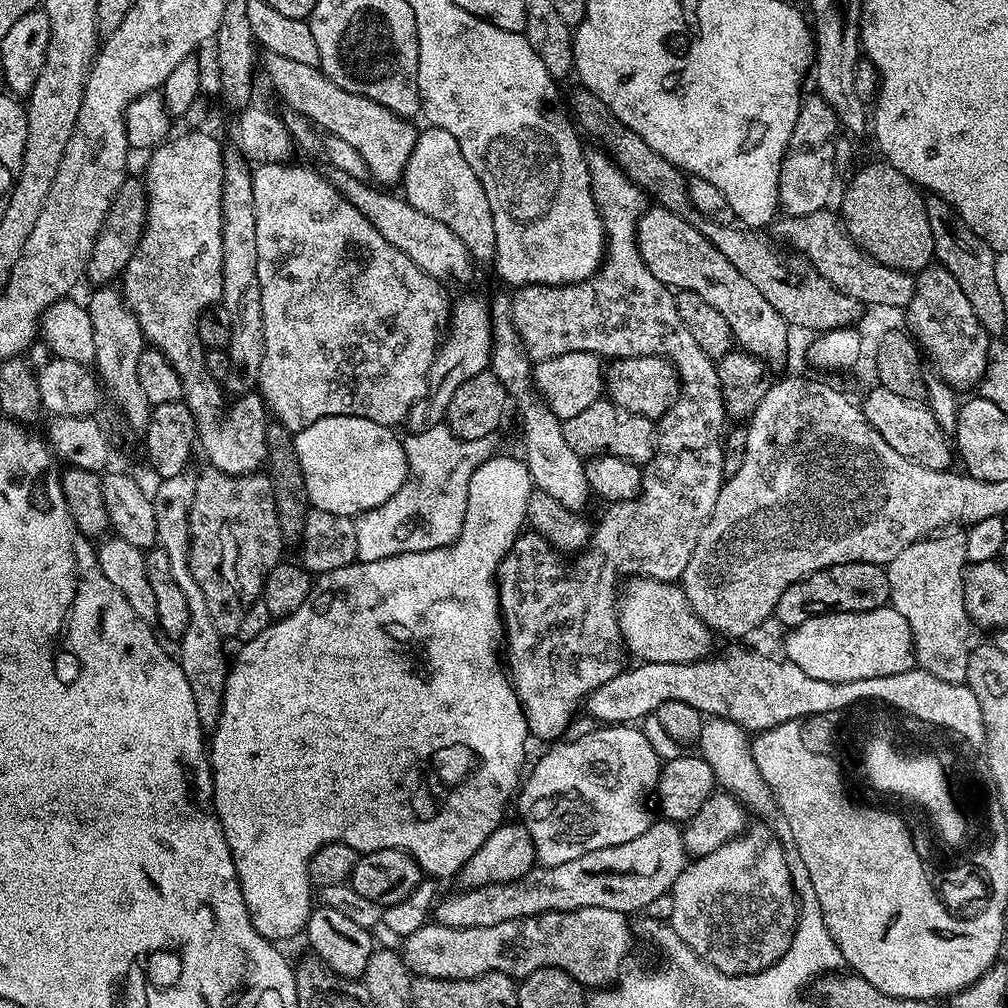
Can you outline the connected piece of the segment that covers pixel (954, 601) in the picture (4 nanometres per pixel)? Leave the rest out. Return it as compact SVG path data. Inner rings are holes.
M948 530L927 540L915 540L898 558L886 565L891 607L906 618L912 631L916 664L942 682L963 684L968 678L970 654L974 647L974 625L964 605L964 573L969 567L970 550L964 532Z

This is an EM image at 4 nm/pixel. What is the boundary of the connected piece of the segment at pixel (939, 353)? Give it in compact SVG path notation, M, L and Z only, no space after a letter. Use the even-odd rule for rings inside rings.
M941 266L925 268L916 276L914 298L907 306L906 315L911 335L919 338L922 344L924 339L923 347L932 351L943 380L957 390L975 389L990 363L990 337L988 331L978 322L978 314L974 314L970 298L962 294L962 286L958 286L954 277Z

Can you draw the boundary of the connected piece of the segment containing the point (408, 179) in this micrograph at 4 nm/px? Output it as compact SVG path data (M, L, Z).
M431 126L425 129L417 135L410 162L406 162L404 167L403 199L410 206L422 210L422 214L430 214L430 218L448 226L462 240L473 261L491 261L496 255L494 218L482 184L478 182L474 170L470 170L470 162L466 162L454 134L446 134L446 130Z

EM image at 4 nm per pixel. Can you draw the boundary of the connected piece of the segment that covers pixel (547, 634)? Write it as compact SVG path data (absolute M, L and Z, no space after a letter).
M600 152L587 157L592 177L592 197L596 209L600 211L606 237L606 255L600 271L595 272L589 280L577 284L525 284L517 287L516 297L513 295L510 300L512 324L524 343L529 360L533 362L555 356L558 350L568 349L593 352L601 358L660 356L670 361L680 373L680 396L658 421L656 451L652 453L651 460L643 465L640 492L632 500L605 507L604 517L597 528L595 525L588 547L573 559L576 560L573 564L565 553L559 552L546 538L528 530L514 542L496 574L506 652L508 648L506 668L520 704L524 707L529 733L535 739L537 736L547 742L559 741L565 735L563 732L571 726L576 711L579 708L581 711L588 695L610 682L610 678L623 672L626 667L626 645L620 633L618 611L620 572L624 578L639 574L651 580L679 581L694 554L694 546L698 546L698 534L702 534L714 510L714 502L718 502L720 486L726 479L726 413L716 361L702 354L682 314L678 314L673 289L654 278L642 258L640 247L636 245L636 227L646 211L645 189L639 188L622 172L610 155Z

